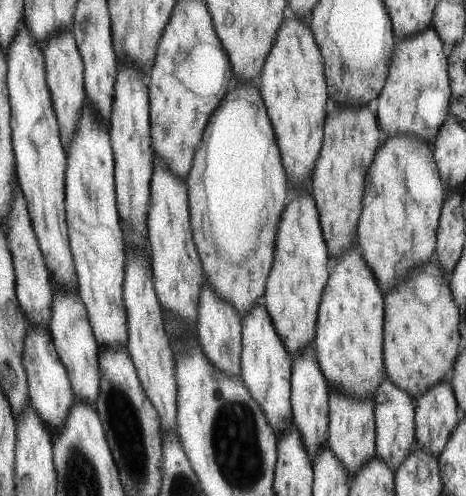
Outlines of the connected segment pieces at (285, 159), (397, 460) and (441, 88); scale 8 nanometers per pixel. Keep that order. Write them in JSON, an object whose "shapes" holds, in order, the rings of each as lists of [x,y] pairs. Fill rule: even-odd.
{"shapes":[[[[297,16],[283,18],[283,22],[275,34],[275,42],[265,57],[263,68],[261,68],[261,82],[259,82],[259,90],[261,90],[263,104],[275,133],[275,144],[279,148],[285,176],[287,176],[289,186],[295,186],[295,188],[303,188],[303,182],[311,174],[313,162],[317,160],[317,152],[319,152],[323,140],[323,123],[327,116],[325,106],[327,106],[327,97],[330,92],[323,76],[321,53],[315,44],[309,25],[301,19]]],[[[386,378],[377,386],[372,398],[374,412],[374,447],[376,457],[381,458],[391,470],[395,470],[414,447],[414,399],[405,390],[399,390]]],[[[432,26],[407,38],[395,38],[384,85],[376,99],[375,118],[387,138],[410,134],[431,144],[447,118],[450,99],[443,42]]]]}

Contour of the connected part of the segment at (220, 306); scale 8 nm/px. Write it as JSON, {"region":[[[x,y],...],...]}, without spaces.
{"region":[[[203,281],[203,286],[199,290],[199,300],[197,301],[197,322],[195,331],[198,337],[199,346],[205,354],[207,362],[215,366],[221,374],[227,378],[240,378],[240,352],[241,352],[241,326],[240,316],[237,310],[229,304],[223,302],[209,286]]]}

